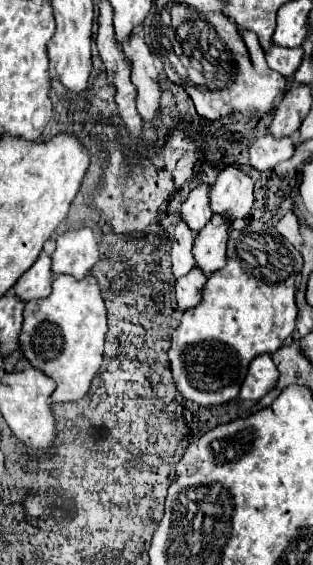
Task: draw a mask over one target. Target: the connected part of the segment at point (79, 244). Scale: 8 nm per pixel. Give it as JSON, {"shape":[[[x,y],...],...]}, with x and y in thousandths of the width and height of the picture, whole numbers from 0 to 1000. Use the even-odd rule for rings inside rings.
{"shape":[[[291,402],[227,405],[182,419],[182,441],[169,448],[176,487],[220,483],[240,494],[272,490],[316,462],[316,434]]]}

